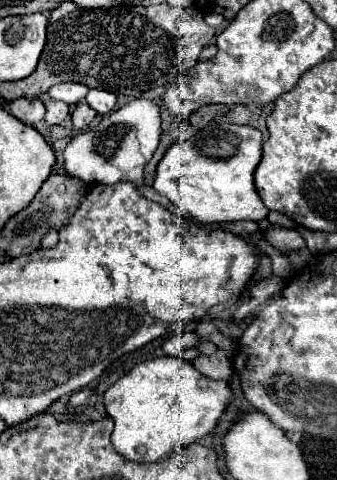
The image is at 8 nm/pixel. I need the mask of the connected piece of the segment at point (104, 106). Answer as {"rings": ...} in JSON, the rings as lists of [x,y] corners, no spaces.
{"rings":[[[90,89],[86,99],[84,99],[100,117],[104,117],[106,113],[110,113],[116,105],[116,95],[112,95],[110,91],[104,89]]]}

